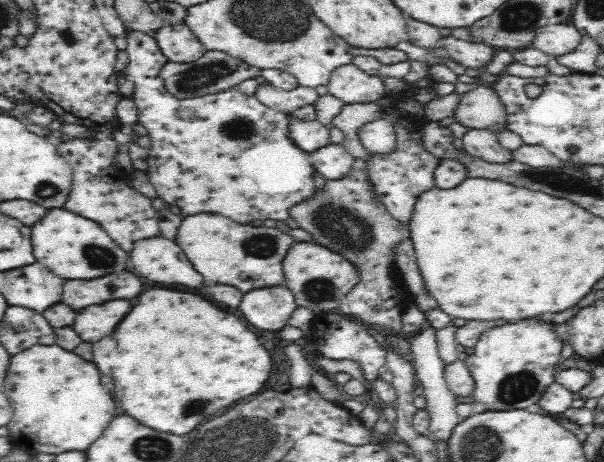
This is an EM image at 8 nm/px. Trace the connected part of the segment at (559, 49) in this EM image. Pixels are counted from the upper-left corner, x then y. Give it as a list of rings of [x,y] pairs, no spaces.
[[[570,21],[543,26],[543,28],[537,29],[535,34],[537,36],[535,36],[535,40],[532,40],[531,46],[555,58],[577,50],[577,46],[581,44],[581,38],[583,38],[583,34]]]

